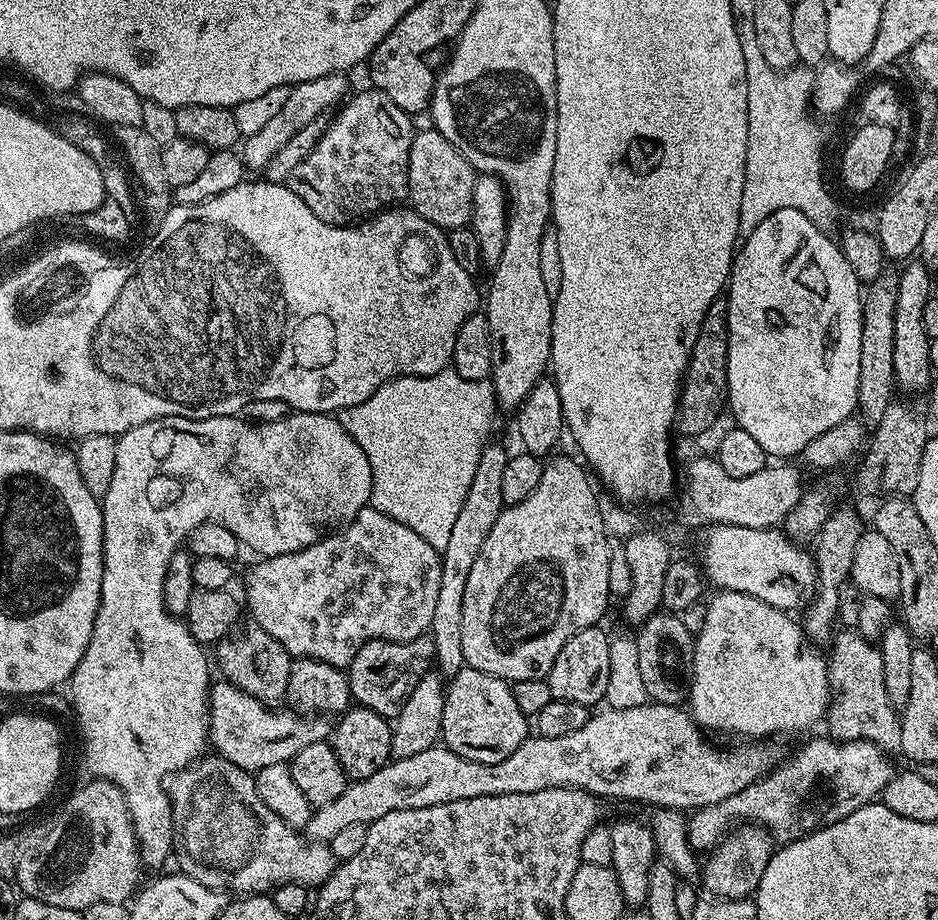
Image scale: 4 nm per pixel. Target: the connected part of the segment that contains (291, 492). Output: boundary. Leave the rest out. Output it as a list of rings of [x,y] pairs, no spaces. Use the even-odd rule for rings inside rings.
[[[293,411],[291,414],[284,417],[283,420],[278,422],[270,422],[269,424],[257,424],[249,422],[239,415],[234,416],[211,416],[205,420],[187,420],[181,416],[161,416],[155,420],[148,420],[142,426],[134,426],[128,432],[124,432],[117,439],[116,442],[116,461],[114,462],[114,478],[110,478],[110,490],[106,490],[106,494],[102,498],[102,507],[104,510],[104,573],[102,574],[102,594],[100,595],[100,605],[96,611],[96,621],[94,622],[94,630],[90,642],[86,646],[86,654],[82,654],[82,662],[78,662],[78,666],[74,670],[70,681],[70,689],[72,688],[72,704],[76,707],[76,720],[80,723],[80,736],[84,739],[84,756],[88,759],[88,768],[92,771],[93,777],[109,780],[114,786],[118,786],[122,790],[122,794],[128,803],[128,813],[132,816],[132,826],[136,830],[136,839],[139,843],[141,853],[146,854],[146,864],[156,870],[163,869],[164,859],[167,856],[173,855],[172,851],[172,803],[168,801],[168,790],[166,787],[166,778],[171,777],[173,774],[180,771],[181,768],[186,767],[192,763],[193,760],[199,760],[206,752],[206,741],[208,740],[208,697],[210,695],[210,679],[208,680],[208,664],[210,668],[210,656],[208,656],[205,649],[202,647],[195,638],[189,634],[187,623],[183,619],[177,618],[169,612],[166,605],[164,605],[164,579],[168,573],[170,566],[170,558],[174,553],[187,541],[190,533],[194,531],[200,524],[207,524],[209,522],[214,524],[221,524],[226,526],[226,530],[230,530],[242,542],[246,542],[257,552],[257,557],[267,558],[270,556],[281,556],[282,554],[290,554],[297,552],[303,548],[308,548],[312,544],[323,540],[325,536],[329,535],[333,530],[339,529],[341,526],[346,525],[356,517],[356,515],[369,507],[372,499],[372,475],[370,474],[370,462],[366,462],[366,454],[362,454],[362,446],[358,446],[358,442],[354,442],[354,438],[350,438],[347,430],[341,426],[339,419],[335,415],[326,412],[297,412]]]

